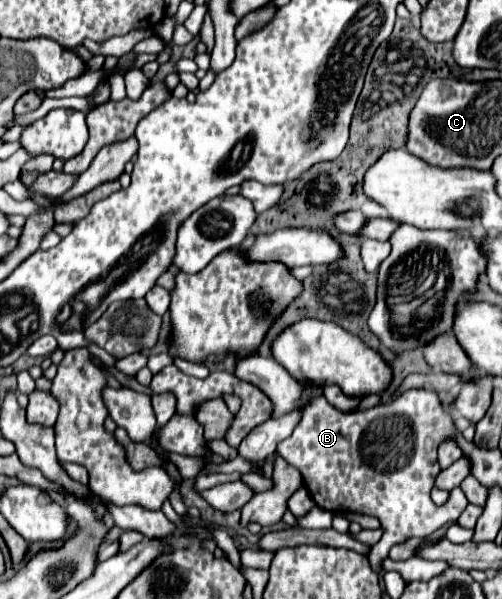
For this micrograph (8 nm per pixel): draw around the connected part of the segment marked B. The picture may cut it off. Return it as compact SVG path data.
M409 389L393 403L377 405L363 411L349 411L343 413L327 403L325 397L313 399L295 427L293 435L287 441L281 441L277 453L291 465L295 465L301 475L303 483L313 497L313 501L327 511L351 511L373 515L381 521L383 537L377 545L371 547L368 559L375 571L381 569L381 559L389 555L389 549L397 543L405 543L407 539L425 539L441 529L445 523L455 522L468 505L468 500L460 487L450 492L447 502L438 506L431 501L431 489L437 473L441 471L437 463L437 445L455 433L453 419L447 409L441 407L437 393L425 389Z

